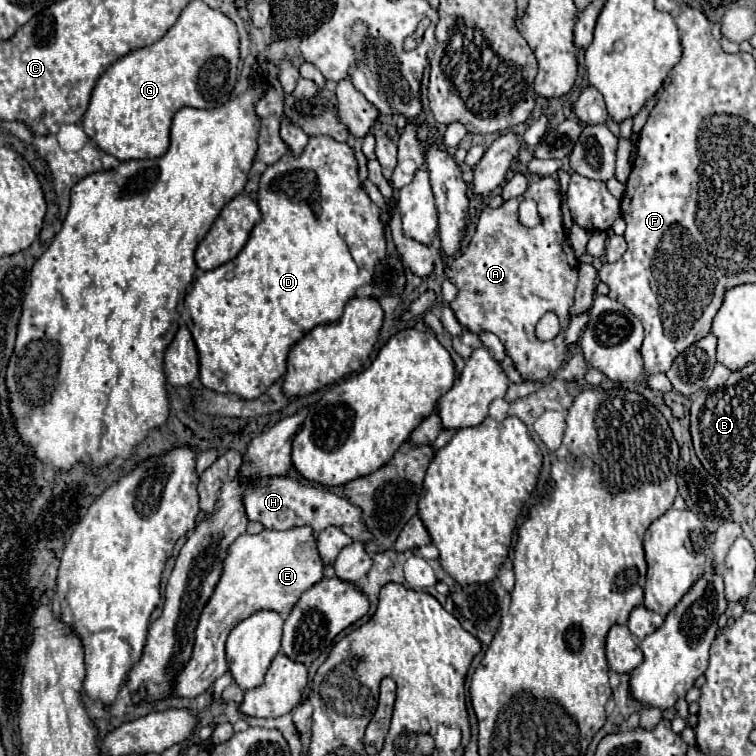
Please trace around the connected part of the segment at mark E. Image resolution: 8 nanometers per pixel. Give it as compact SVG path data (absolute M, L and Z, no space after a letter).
M301 526L301 528L291 528L291 530L261 530L259 534L243 534L239 536L239 540L235 540L235 544L231 544L231 548L227 550L227 560L223 560L223 572L221 578L215 586L215 592L211 594L211 600L207 600L197 628L195 628L195 646L193 646L193 656L191 660L185 664L185 668L181 668L175 676L173 682L173 698L195 698L203 692L209 690L209 686L213 686L213 682L223 676L227 672L227 660L225 660L225 640L229 636L229 632L247 616L251 616L257 610L275 610L279 614L289 612L299 596L311 588L311 584L319 582L323 578L323 562L319 558L319 554L315 554L315 536L311 532L309 526Z

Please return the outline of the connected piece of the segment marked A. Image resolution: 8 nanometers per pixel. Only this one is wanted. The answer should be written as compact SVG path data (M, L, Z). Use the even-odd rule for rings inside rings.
M543 176L523 196L503 202L499 208L487 206L479 216L467 250L447 268L447 278L459 290L449 306L465 328L461 336L453 338L455 352L467 360L475 348L483 346L481 334L493 332L525 380L547 380L567 358L563 336L571 322L569 308L577 286L577 268L579 262L563 228L563 198L555 178ZM527 198L537 202L541 218L533 228L523 226L517 218L519 204ZM545 312L555 312L561 324L561 332L551 342L541 342L535 336L535 324Z

